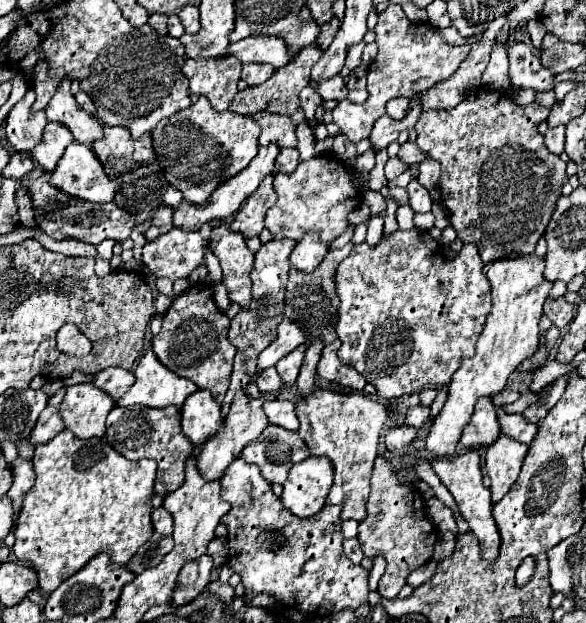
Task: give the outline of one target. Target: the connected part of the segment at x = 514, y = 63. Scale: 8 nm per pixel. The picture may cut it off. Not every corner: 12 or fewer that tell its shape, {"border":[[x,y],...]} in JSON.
{"border":[[523,42],[507,44],[515,88],[549,92],[555,74]]}

